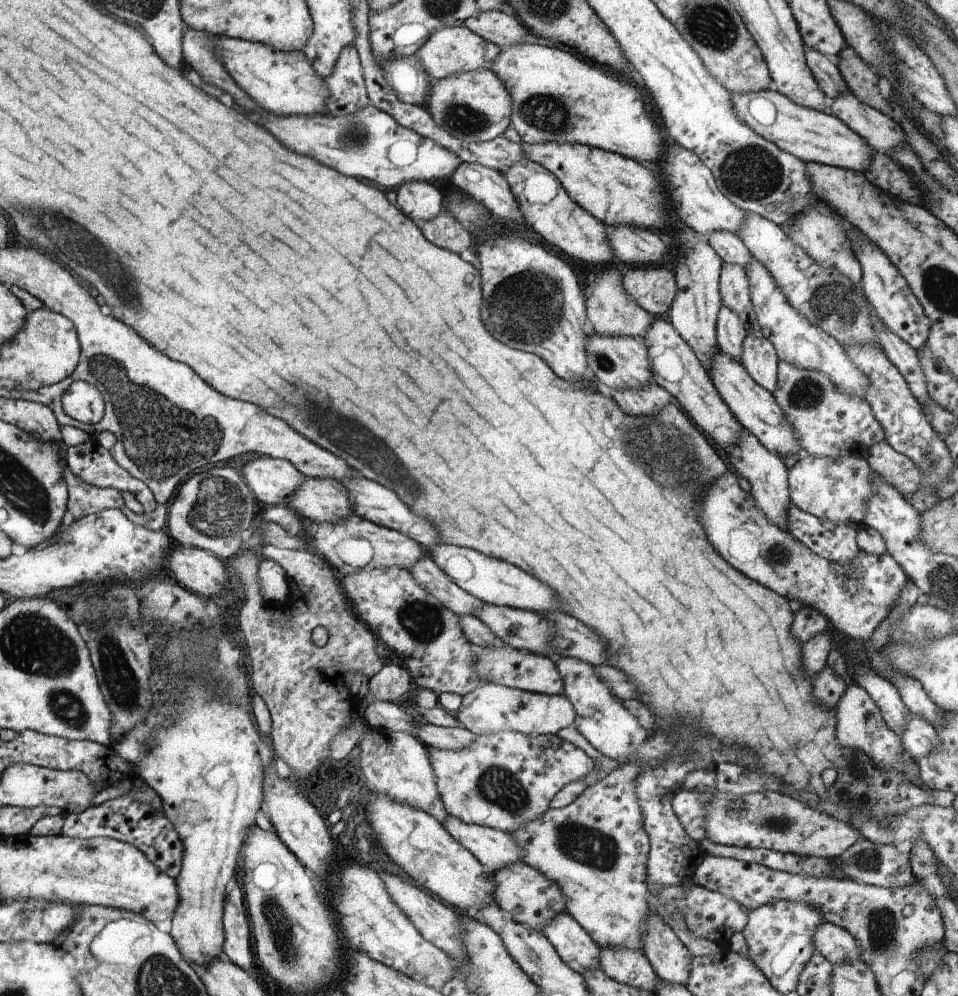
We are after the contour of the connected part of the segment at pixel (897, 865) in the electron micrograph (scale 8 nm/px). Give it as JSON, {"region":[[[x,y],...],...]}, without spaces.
{"region":[[[860,834],[860,838],[837,856],[833,863],[835,869],[843,872],[848,879],[866,882],[868,885],[885,886],[887,889],[901,889],[913,885],[916,878],[911,869],[909,854],[901,854],[895,845],[877,845]]]}

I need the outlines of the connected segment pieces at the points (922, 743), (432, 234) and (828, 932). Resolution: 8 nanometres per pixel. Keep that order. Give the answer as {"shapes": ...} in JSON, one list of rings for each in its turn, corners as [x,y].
{"shapes":[[[[909,710],[909,712],[906,713],[905,729],[901,734],[901,744],[906,751],[918,759],[926,753],[929,753],[934,747],[939,747],[939,740],[933,724],[930,724],[921,714],[913,714],[913,712]]],[[[448,212],[437,214],[436,217],[419,225],[428,241],[455,253],[460,254],[463,250],[470,248],[470,244],[472,244],[469,230],[465,229],[465,226]]],[[[824,921],[813,934],[815,952],[822,954],[833,965],[843,965],[861,958],[856,939],[843,928]]]]}

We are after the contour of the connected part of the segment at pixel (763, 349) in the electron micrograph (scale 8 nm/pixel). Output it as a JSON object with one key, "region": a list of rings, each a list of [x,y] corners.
{"region":[[[764,334],[747,335],[743,342],[741,363],[757,383],[771,393],[777,387],[779,358],[775,346]]]}

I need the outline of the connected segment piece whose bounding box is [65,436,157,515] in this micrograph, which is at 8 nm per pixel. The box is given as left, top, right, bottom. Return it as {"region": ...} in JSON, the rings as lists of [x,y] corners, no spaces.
{"region":[[[96,439],[83,442],[81,445],[74,445],[66,450],[66,460],[69,471],[79,480],[89,485],[94,486],[111,486],[119,491],[130,492],[134,494],[136,500],[144,506],[144,513],[151,514],[155,510],[157,502],[155,501],[151,488],[141,480],[138,480],[126,469],[123,469],[111,455],[109,450],[106,450]]]}

